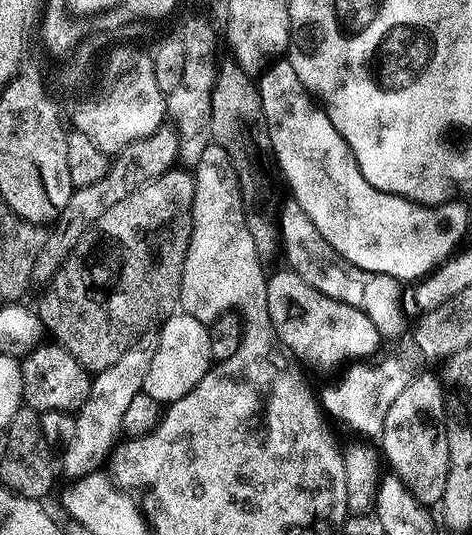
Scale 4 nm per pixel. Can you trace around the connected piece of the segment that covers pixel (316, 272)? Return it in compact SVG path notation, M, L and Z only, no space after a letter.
M288 200L283 209L283 215L277 220L277 228L281 238L281 257L287 260L286 268L292 273L301 275L309 287L317 287L321 295L329 295L329 299L337 299L341 303L349 303L349 307L357 307L357 311L365 311L377 327L380 338L399 337L406 327L403 318L403 289L397 279L384 273L364 273L350 265L340 257L329 243L325 243L325 235L313 227L313 219L301 211L294 201Z

